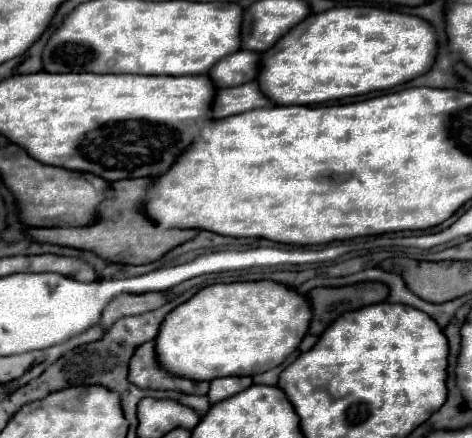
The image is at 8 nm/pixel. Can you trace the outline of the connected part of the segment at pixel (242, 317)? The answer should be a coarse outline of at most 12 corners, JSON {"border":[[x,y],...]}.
{"border":[[210,285],[166,315],[156,359],[192,381],[298,349],[304,295]]}

